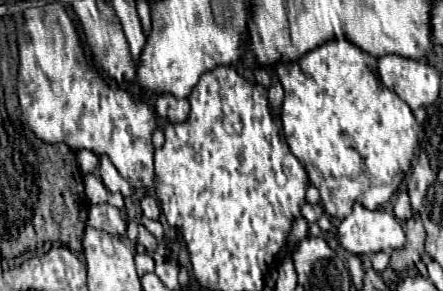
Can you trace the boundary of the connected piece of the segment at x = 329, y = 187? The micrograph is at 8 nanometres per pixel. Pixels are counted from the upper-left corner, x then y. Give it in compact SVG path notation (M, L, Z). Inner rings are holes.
M333 39L293 63L279 63L277 77L285 91L281 106L285 139L293 155L303 163L309 181L319 189L325 213L343 219L351 213L355 201L363 203L367 209L377 209L387 203L411 167L418 145L415 132L418 123L409 105L399 99L397 93L381 85L373 71L373 57L347 39Z

